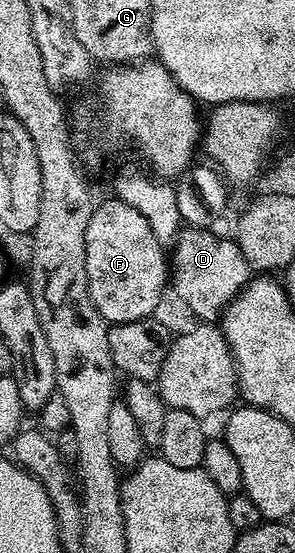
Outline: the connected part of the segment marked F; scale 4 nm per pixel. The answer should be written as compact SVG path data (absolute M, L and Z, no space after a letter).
M109 199L95 206L86 227L86 279L94 307L109 323L151 318L170 281L165 246L154 239L150 223L126 203Z

